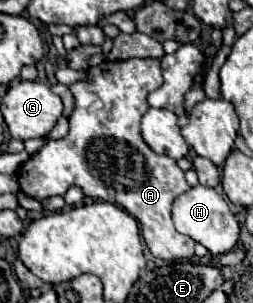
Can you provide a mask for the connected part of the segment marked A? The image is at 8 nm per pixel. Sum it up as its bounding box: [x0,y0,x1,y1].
[17,59,195,261]

